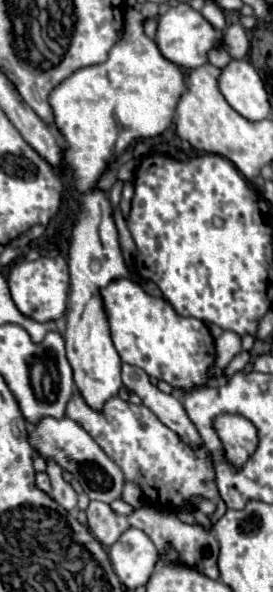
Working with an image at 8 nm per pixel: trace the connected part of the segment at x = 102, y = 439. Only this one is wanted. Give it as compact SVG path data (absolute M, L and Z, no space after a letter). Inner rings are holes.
M74 390L74 396L66 404L66 416L74 418L74 422L78 422L92 436L92 440L106 452L106 456L120 466L124 480L134 482L142 490L144 500L150 506L176 512L192 506L194 498L218 498L216 470L210 450L204 444L198 448L186 444L144 404L136 406L114 396L102 406L102 410L94 410L84 402L82 394Z

